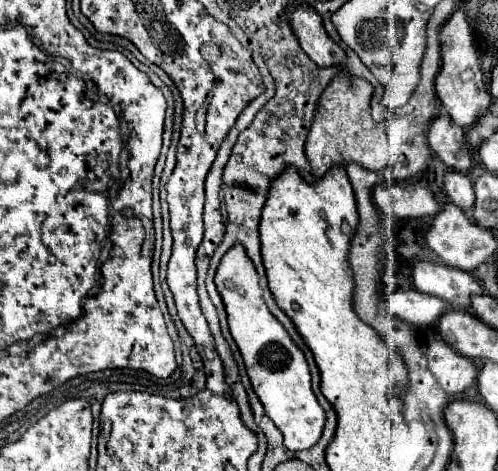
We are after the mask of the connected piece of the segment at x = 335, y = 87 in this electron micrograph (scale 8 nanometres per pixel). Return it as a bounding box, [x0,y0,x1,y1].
[305,72,397,178]

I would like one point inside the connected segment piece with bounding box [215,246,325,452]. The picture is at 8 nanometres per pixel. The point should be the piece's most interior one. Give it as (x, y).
(278, 370)

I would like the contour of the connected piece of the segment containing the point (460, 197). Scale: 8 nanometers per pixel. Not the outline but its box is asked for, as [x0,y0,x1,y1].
[445,172,475,210]

